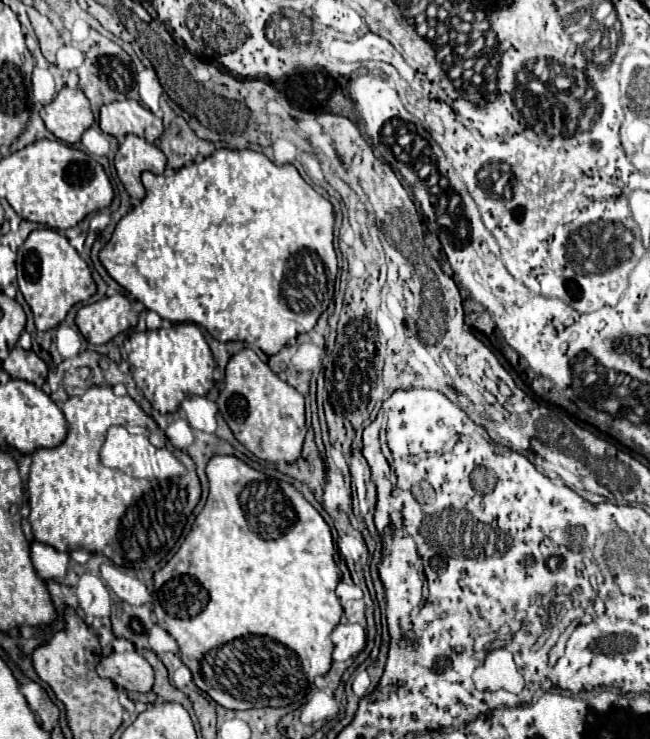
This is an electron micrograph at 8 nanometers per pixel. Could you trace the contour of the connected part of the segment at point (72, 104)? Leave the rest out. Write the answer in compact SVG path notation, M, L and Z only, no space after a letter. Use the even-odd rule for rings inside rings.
M63 86L51 104L43 106L41 118L45 126L63 142L75 144L93 124L93 112L87 96L79 88Z

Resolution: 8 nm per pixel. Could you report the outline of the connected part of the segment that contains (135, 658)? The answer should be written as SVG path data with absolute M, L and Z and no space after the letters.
M111 652L103 656L97 674L111 678L117 686L131 692L149 692L153 688L153 668L137 652Z

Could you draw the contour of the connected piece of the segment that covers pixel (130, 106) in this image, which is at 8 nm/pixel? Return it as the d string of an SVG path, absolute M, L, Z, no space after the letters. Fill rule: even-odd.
M135 100L105 104L105 108L101 108L99 124L103 132L115 138L135 134L139 138L145 138L147 142L155 142L163 134L161 120L157 120L157 116L151 110L143 108Z

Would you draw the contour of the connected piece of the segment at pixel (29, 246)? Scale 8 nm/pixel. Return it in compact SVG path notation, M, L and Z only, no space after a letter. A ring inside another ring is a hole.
M51 228L33 230L17 250L17 282L31 306L37 330L51 330L59 326L77 302L89 300L97 290L87 262L63 234Z

